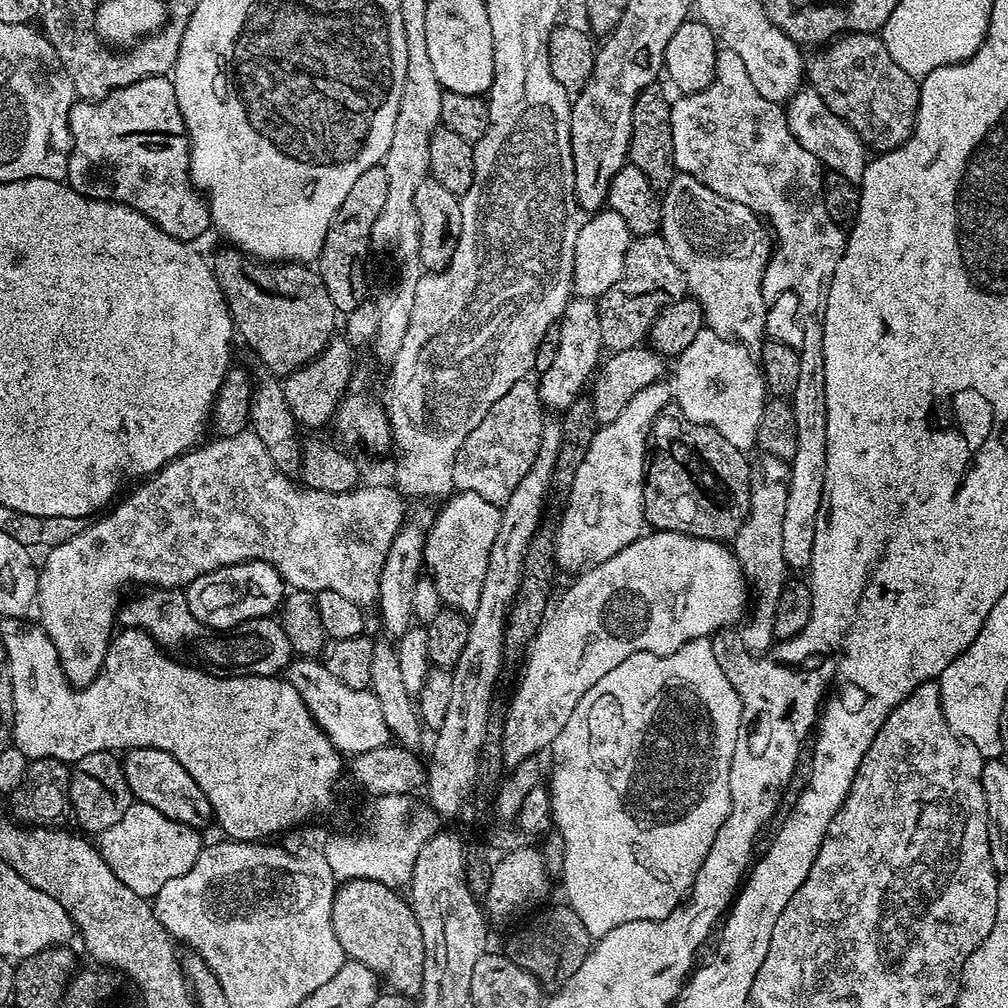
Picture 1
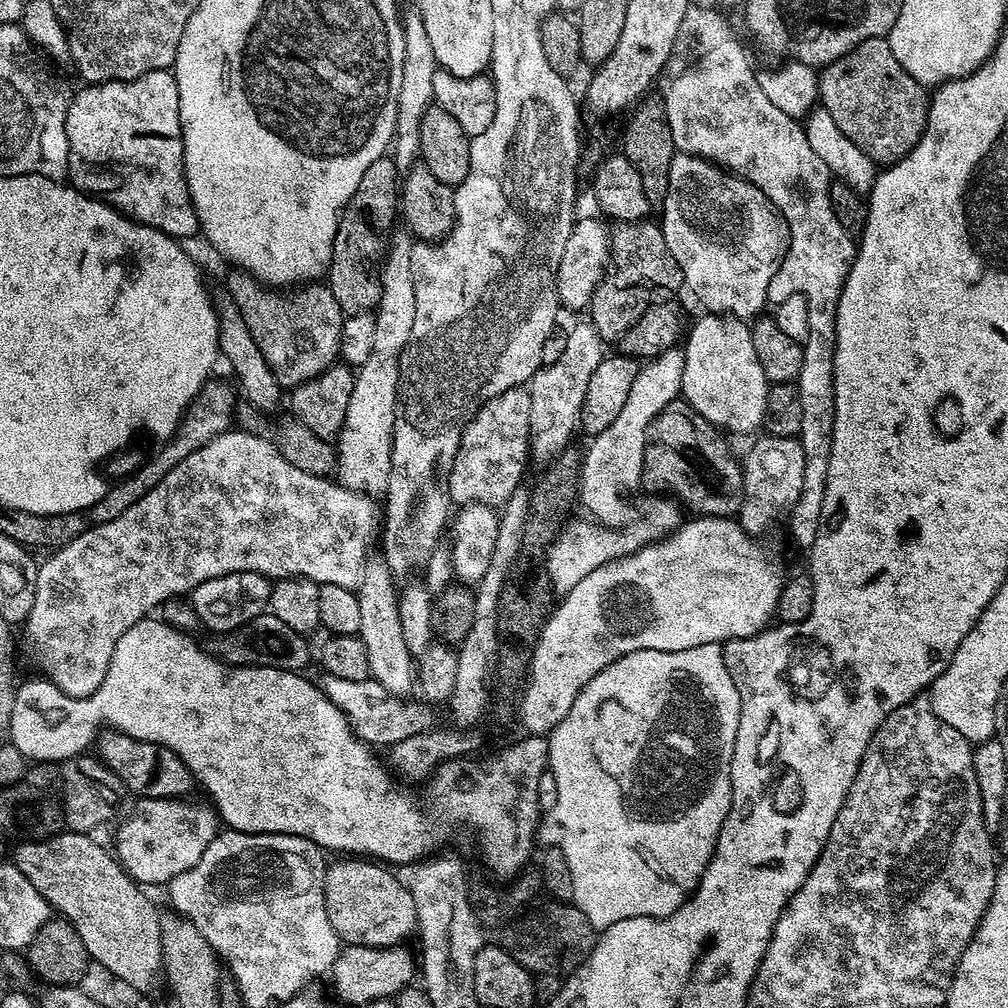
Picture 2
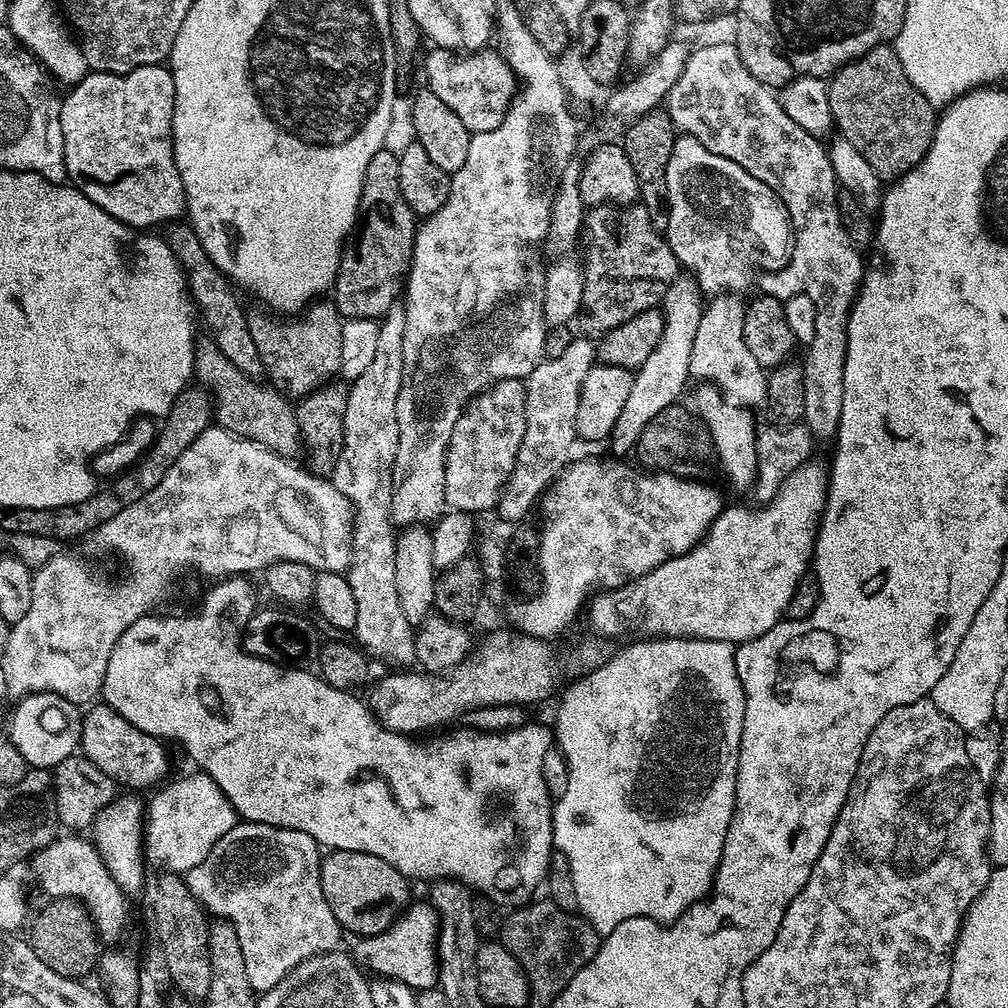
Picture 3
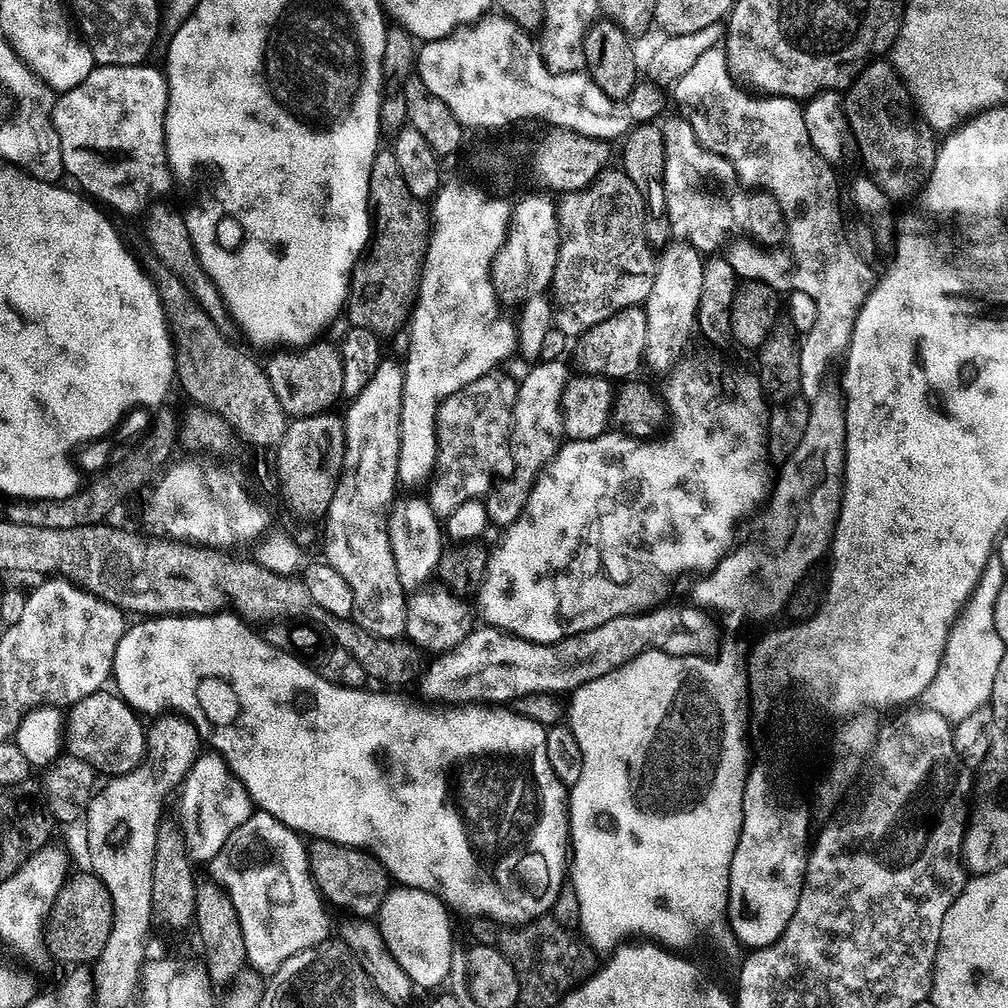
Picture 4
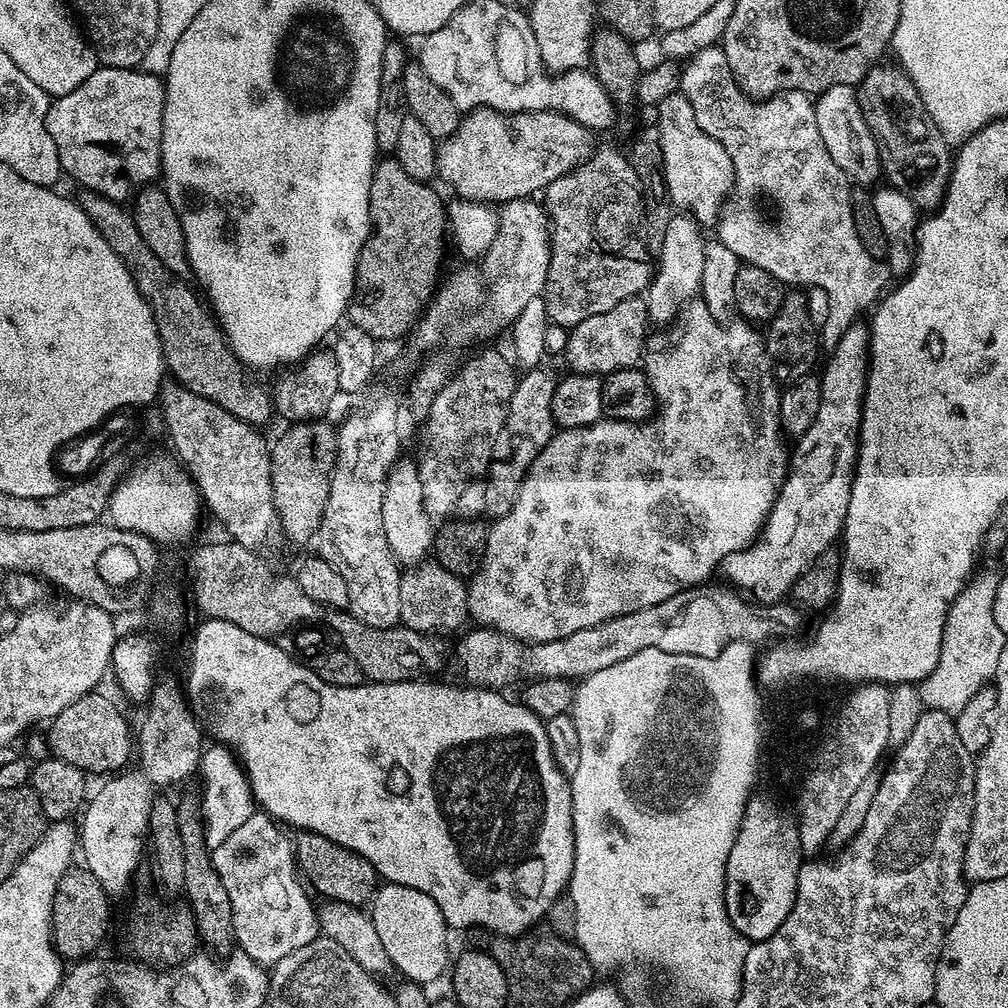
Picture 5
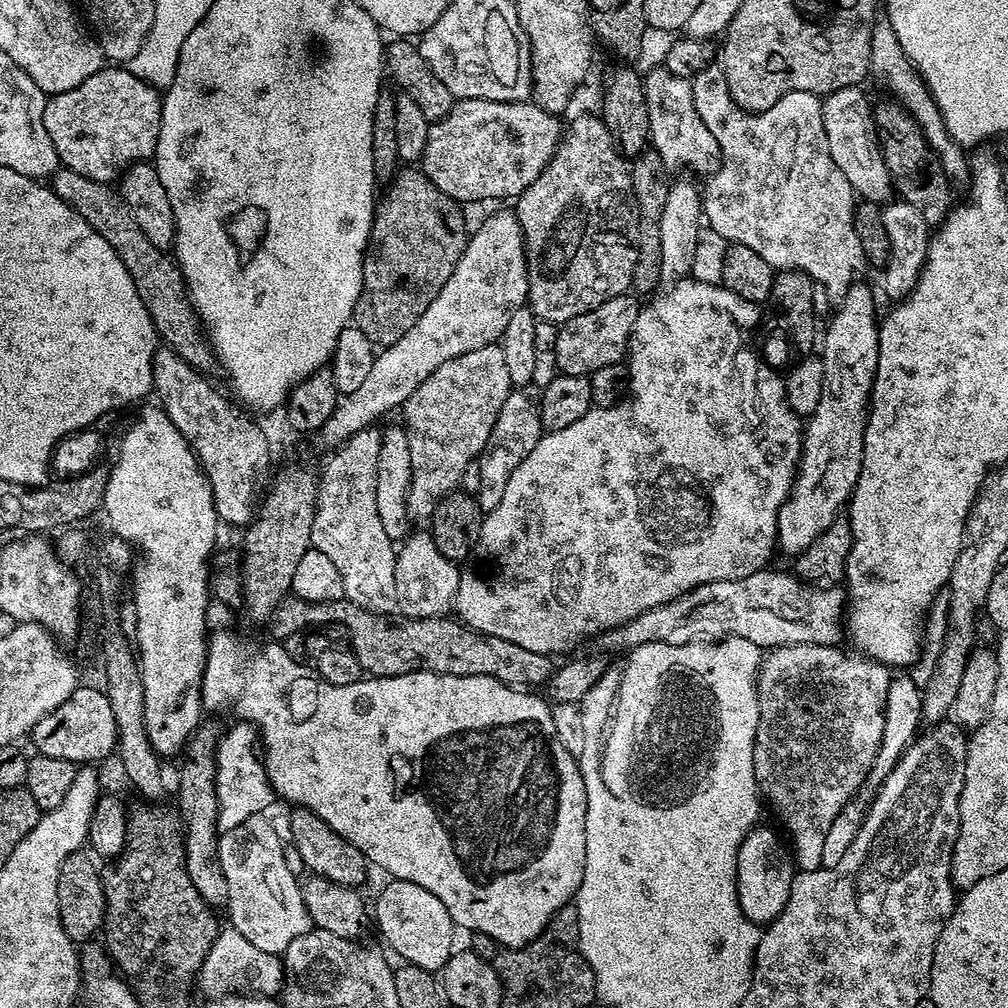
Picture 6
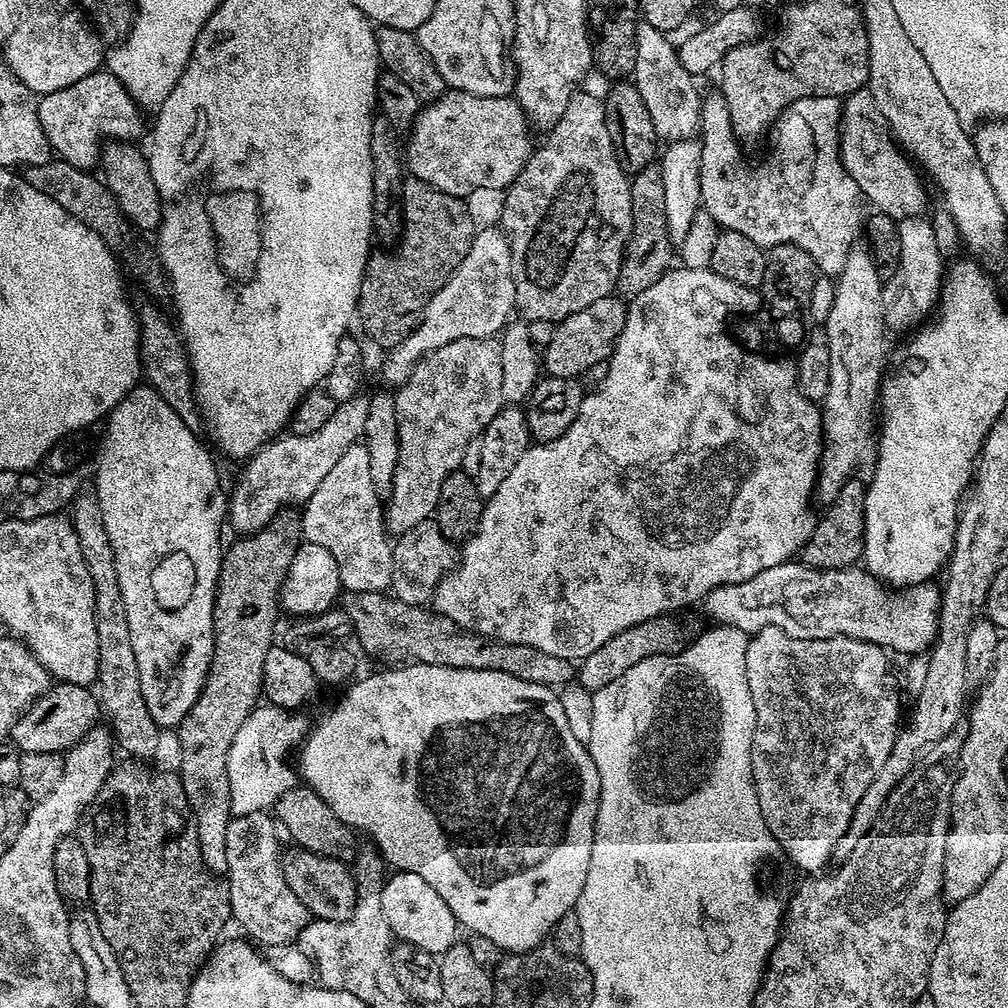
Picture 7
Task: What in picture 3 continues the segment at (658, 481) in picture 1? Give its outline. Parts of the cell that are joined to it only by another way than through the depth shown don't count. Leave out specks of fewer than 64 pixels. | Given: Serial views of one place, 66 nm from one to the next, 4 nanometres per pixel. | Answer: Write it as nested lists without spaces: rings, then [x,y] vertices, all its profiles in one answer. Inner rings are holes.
[[[683,403],[672,404],[662,410],[642,430],[636,441],[634,456],[641,460],[648,470],[671,472],[674,476],[685,478],[704,478],[708,472],[708,463],[713,463],[712,440],[708,437],[708,429],[704,427],[695,411],[683,408]]]

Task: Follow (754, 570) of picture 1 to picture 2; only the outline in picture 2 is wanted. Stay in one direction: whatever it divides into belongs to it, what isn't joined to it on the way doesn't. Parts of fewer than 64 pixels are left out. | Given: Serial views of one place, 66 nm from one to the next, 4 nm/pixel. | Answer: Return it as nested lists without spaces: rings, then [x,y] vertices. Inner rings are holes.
[[[759,436],[742,458],[743,500],[738,513],[738,523],[753,538],[760,538],[783,511],[791,509],[800,497],[805,474],[805,455],[797,437]]]

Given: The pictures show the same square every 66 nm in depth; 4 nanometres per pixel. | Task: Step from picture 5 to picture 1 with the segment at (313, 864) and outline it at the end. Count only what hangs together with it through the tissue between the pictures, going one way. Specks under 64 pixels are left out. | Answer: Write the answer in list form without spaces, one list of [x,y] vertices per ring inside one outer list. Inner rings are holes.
[[[345,879],[334,894],[334,934],[345,957],[373,968],[391,991],[416,998],[422,990],[422,930],[411,903],[399,894],[397,889],[382,882]]]

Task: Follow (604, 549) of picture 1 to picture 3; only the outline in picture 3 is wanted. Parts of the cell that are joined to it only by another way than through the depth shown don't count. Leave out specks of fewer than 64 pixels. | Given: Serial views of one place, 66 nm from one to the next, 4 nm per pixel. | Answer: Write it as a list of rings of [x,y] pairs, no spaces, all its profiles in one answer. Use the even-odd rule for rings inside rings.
[[[691,278],[673,280],[662,297],[662,311],[662,338],[658,338],[658,344],[650,350],[646,362],[642,362],[642,366],[635,369],[630,398],[626,398],[626,406],[622,406],[622,414],[618,414],[618,422],[612,428],[610,444],[620,452],[631,453],[645,426],[662,410],[677,403],[681,399],[684,387],[690,384],[690,350],[694,350],[694,333],[698,331],[698,322],[704,312],[702,293],[696,281]]]

